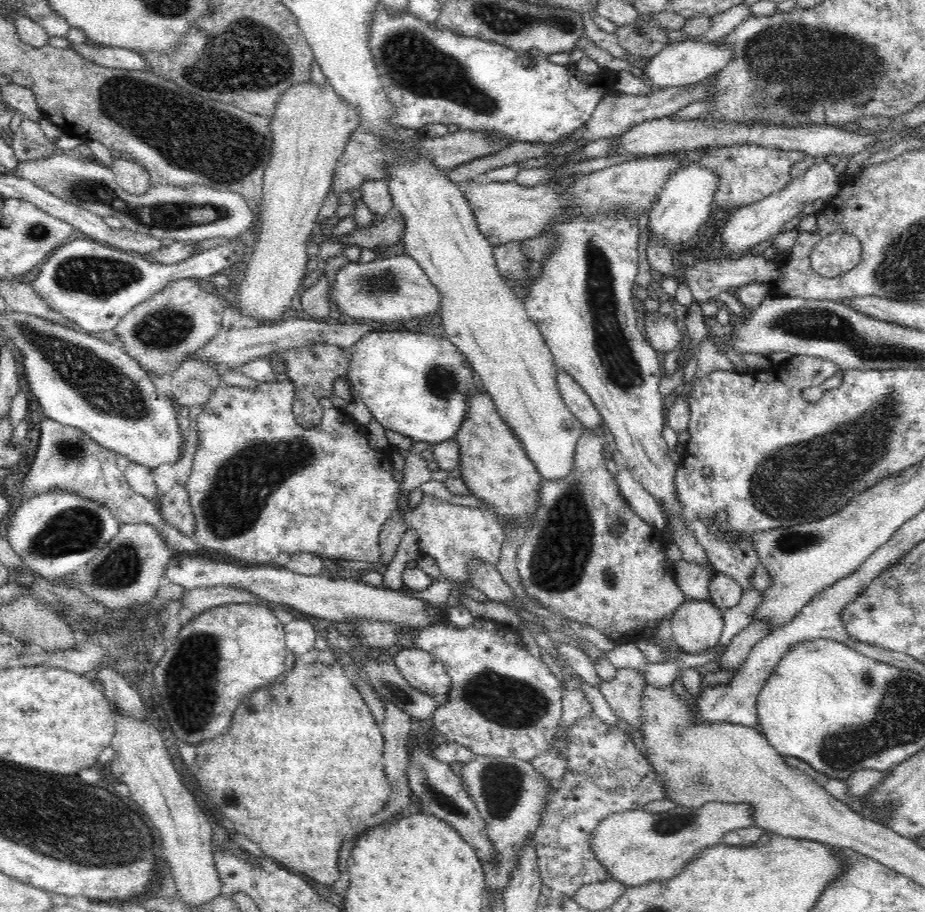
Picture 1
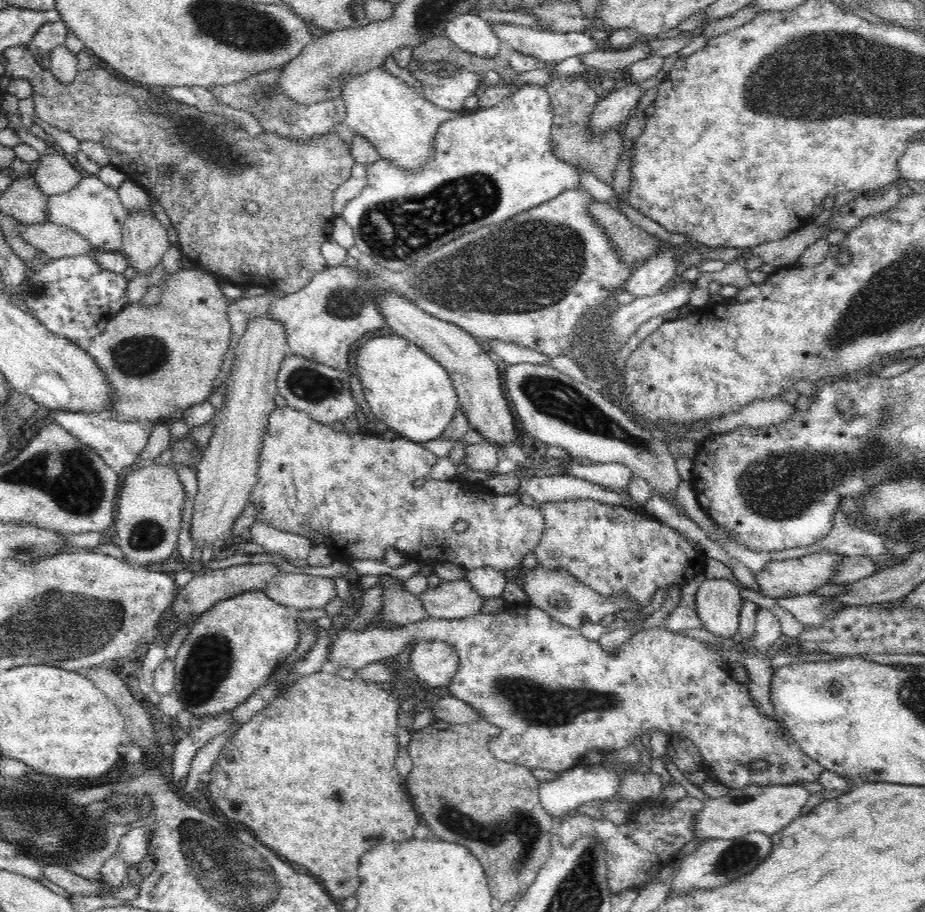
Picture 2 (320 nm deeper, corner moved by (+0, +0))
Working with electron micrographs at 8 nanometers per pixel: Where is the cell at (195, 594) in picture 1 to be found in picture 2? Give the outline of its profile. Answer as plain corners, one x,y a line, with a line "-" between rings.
278,574
262,591
281,606
299,612
324,609
330,600
337,597
335,579
312,574

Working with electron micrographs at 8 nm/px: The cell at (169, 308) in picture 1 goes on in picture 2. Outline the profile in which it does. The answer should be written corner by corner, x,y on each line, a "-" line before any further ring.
201,269
176,271
162,284
163,293
157,305
146,308
140,307
139,302
129,304
108,322
102,334
85,343
85,351
102,369
111,390
115,390
114,408
109,412
102,411
102,416
120,422
145,420
150,423
166,418
178,410
185,413
193,405
207,401
232,338
226,313
228,299
217,281
215,276

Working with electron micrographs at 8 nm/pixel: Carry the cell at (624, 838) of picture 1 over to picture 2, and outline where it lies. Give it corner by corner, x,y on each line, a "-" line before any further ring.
750,785
742,790
730,788
726,796
711,798
694,816
694,838
732,840
748,833
764,833
768,836
784,830
801,815
810,792
799,785

